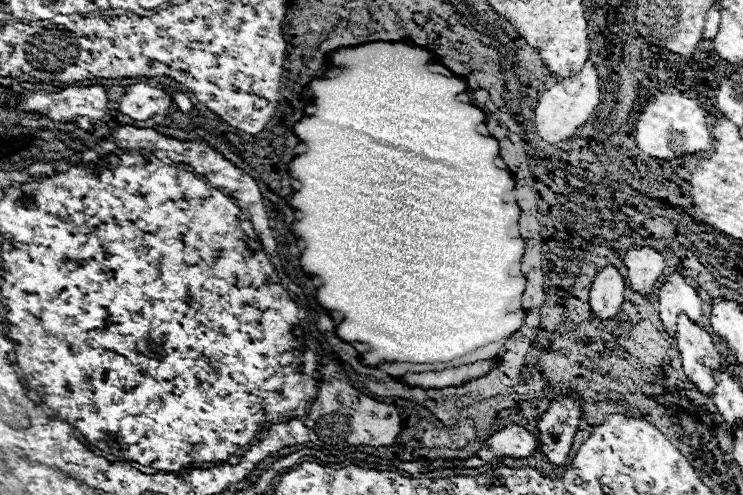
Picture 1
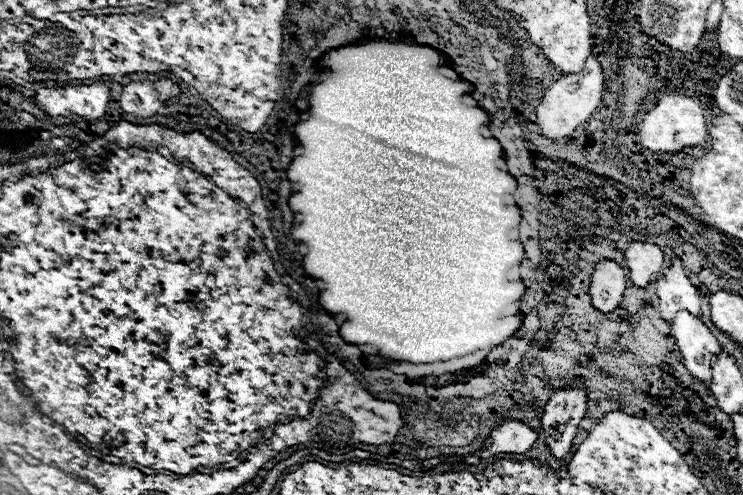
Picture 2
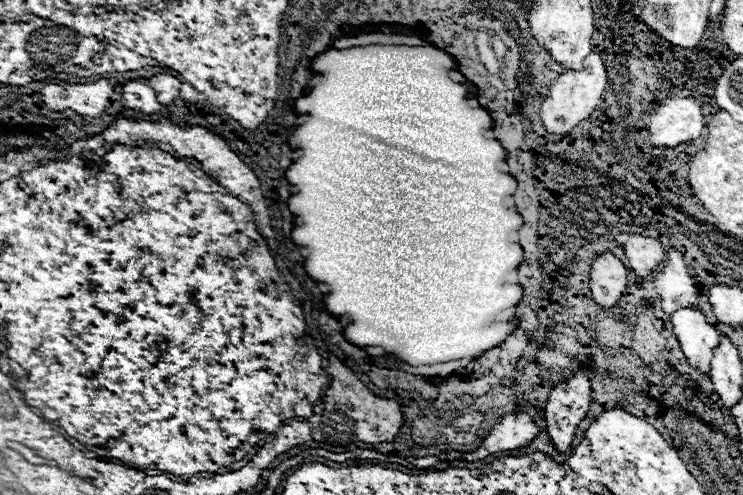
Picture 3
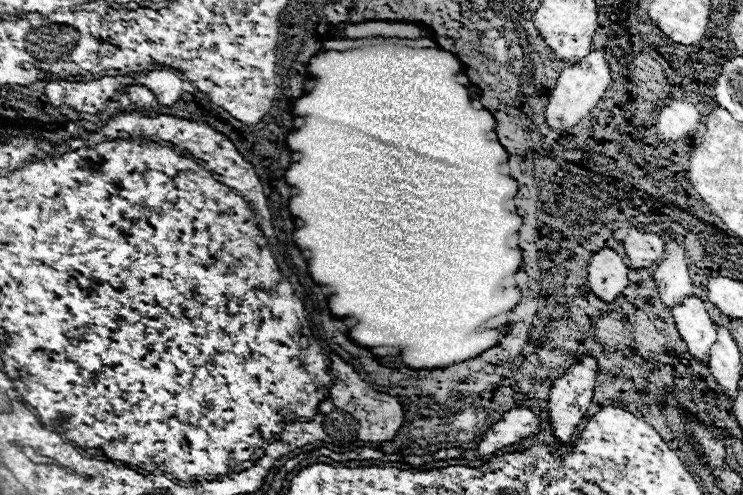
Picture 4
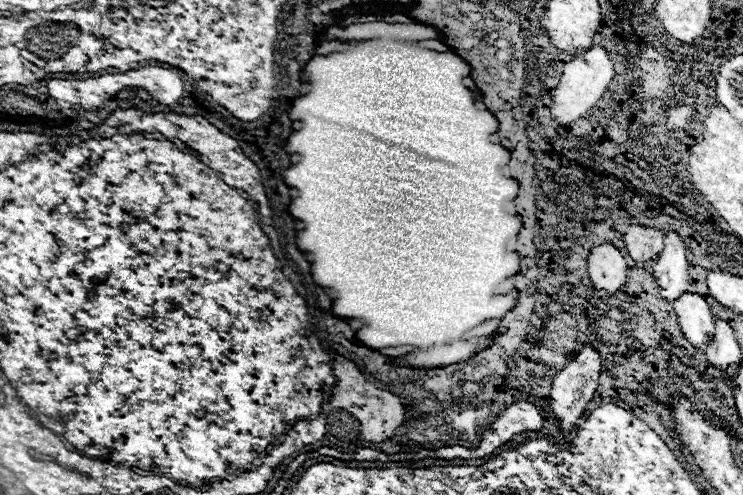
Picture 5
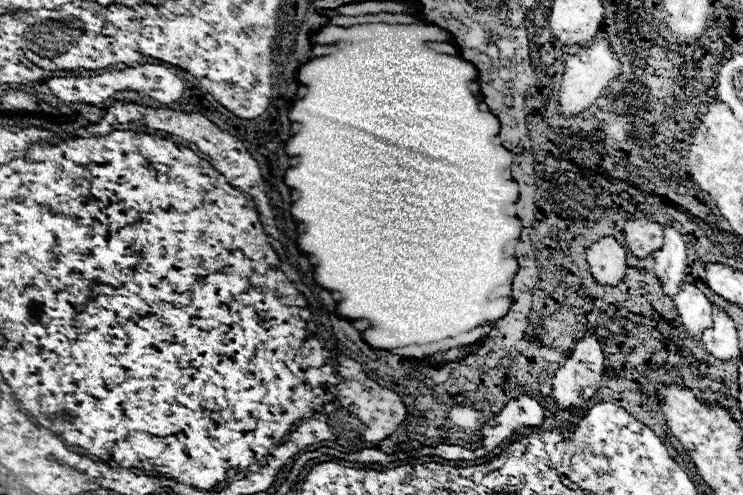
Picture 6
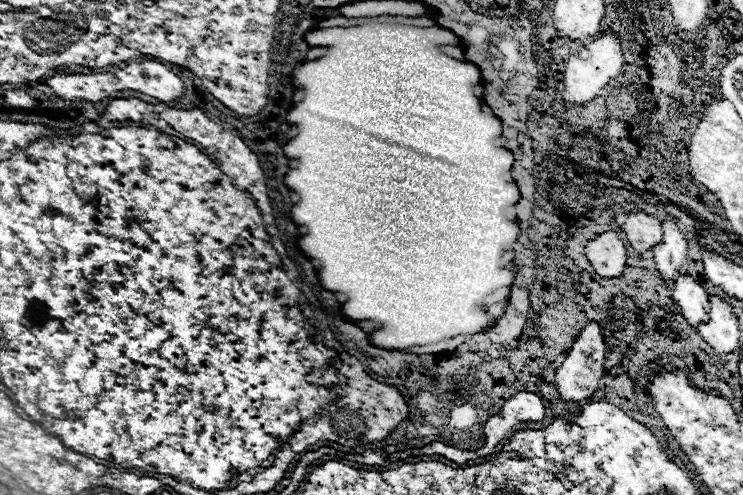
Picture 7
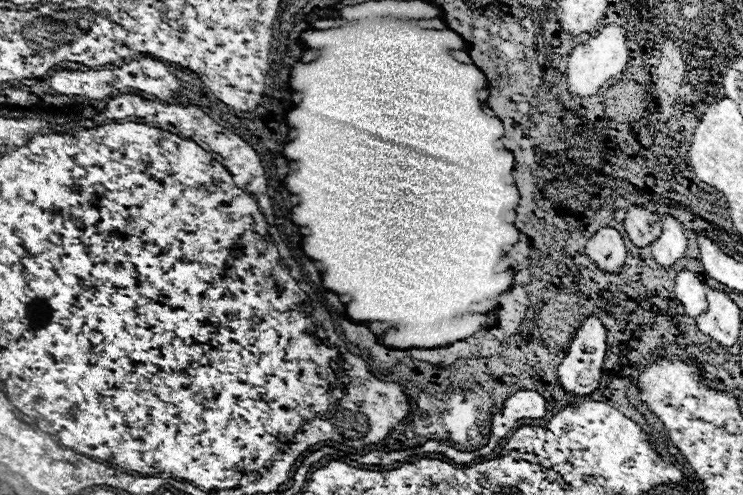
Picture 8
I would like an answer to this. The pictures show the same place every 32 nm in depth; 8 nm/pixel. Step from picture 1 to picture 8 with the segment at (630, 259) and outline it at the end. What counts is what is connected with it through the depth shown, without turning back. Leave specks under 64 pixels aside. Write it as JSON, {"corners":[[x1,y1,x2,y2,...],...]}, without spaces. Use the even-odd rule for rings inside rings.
{"corners":[[630,206,626,212,624,228,628,238,636,246,648,246,654,238,660,236,660,216,650,212,646,206]]}

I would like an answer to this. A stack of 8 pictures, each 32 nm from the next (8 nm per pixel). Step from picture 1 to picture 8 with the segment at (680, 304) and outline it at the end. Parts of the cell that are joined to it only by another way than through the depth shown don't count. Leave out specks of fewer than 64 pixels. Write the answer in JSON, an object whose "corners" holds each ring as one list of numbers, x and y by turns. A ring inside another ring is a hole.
{"corners":[[662,216,662,234,652,242,652,254,658,264,674,266,686,250,686,236,682,224,672,216]]}

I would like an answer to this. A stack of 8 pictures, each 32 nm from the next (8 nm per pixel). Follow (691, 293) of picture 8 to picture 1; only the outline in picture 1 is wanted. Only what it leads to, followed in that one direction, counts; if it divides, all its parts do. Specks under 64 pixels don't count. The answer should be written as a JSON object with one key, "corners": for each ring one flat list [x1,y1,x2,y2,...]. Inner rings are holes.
{"corners":[[680,314,676,320,676,344,686,376,698,384,702,392,712,396,712,386,716,386,714,370,720,362,720,352,710,332,694,324,686,314]]}

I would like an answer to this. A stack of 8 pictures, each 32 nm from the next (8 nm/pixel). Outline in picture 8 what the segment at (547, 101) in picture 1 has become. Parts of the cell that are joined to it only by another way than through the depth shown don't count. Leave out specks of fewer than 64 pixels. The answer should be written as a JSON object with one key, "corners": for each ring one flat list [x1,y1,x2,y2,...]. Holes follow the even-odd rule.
{"corners":[[610,24,602,30,596,32,596,36,590,36,584,44,578,44,572,54,570,54,570,74,568,74,568,84,572,92,580,96,592,94,592,84,594,92,608,80,612,78,612,72,622,72,624,66,630,60,630,48,628,48,628,38,626,30,620,24]]}

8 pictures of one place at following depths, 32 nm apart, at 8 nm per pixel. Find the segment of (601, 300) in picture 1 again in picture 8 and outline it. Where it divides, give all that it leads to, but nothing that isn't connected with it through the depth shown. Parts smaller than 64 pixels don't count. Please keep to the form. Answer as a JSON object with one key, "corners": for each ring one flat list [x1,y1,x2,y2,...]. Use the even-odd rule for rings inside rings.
{"corners":[[600,228,586,242,586,254,606,272,614,272,624,264,626,244,616,228]]}

